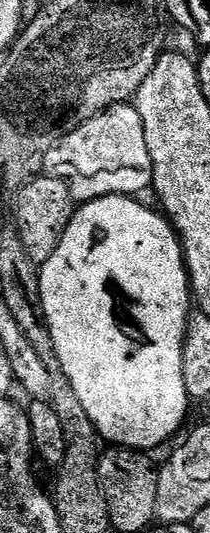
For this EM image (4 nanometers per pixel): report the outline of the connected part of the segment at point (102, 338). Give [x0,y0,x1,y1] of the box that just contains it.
[38,195,192,453]

